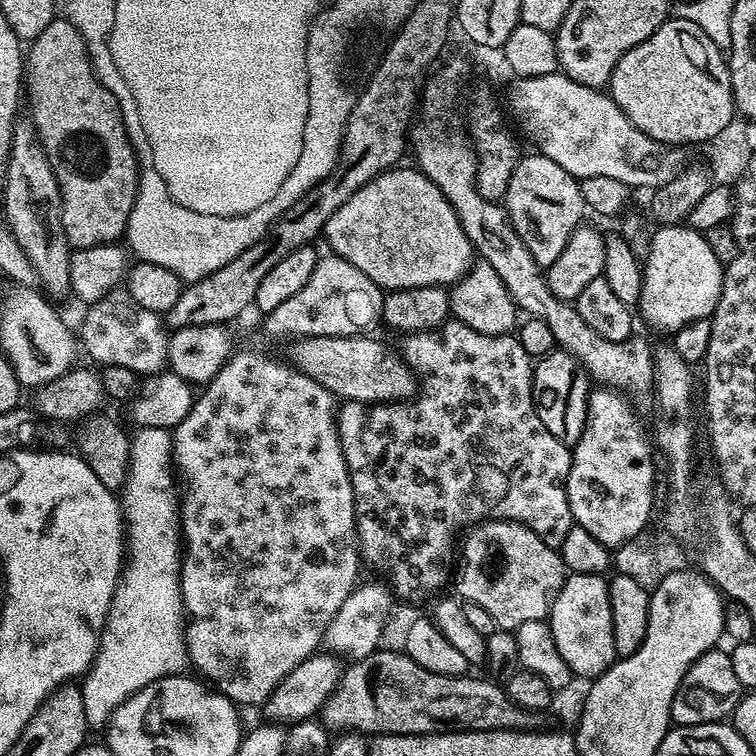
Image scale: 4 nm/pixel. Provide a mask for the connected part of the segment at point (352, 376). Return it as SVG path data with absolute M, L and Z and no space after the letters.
M372 334L359 336L301 336L291 341L287 363L302 374L314 378L341 401L353 400L366 405L386 404L411 397L418 381L403 357L387 348Z

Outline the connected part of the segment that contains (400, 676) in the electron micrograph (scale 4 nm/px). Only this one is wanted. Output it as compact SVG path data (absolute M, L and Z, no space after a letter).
M403 651L371 652L366 658L351 661L341 671L338 686L324 703L318 713L318 719L329 733L387 734L390 736L424 736L427 732L531 732L541 727L541 713L532 712L529 708L514 703L507 691L500 688L491 679L479 680L473 674L451 676L450 674L434 674L434 670L426 670L418 666Z

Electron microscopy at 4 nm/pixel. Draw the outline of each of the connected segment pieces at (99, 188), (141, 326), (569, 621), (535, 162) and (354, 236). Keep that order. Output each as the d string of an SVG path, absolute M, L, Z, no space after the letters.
M53 18L50 26L46 26L46 30L42 30L42 34L38 34L38 38L27 45L26 104L27 107L28 104L32 107L30 123L36 130L36 137L40 140L41 146L44 147L44 153L54 170L54 178L60 187L60 217L62 218L62 226L66 230L66 238L69 244L72 245L73 249L102 246L103 244L116 244L119 241L119 236L121 239L128 231L130 210L136 201L136 187L140 181L140 165L136 162L136 151L132 149L132 143L124 125L118 98L114 98L112 91L97 78L96 72L92 68L92 59L88 57L88 44L82 38L80 31L73 26L71 20L67 18Z
M117 290L103 296L98 302L87 305L85 312L88 313L80 324L80 332L78 328L78 340L83 351L84 348L88 351L89 358L97 360L97 365L126 366L137 374L155 374L167 365L169 333L165 330L161 317L150 310L142 310L142 306L134 303L123 291Z
M571 573L554 598L546 623L552 632L554 646L558 646L558 654L566 658L566 666L570 666L573 677L595 678L616 663L608 580L603 575Z
M539 154L531 155L525 155L520 165L512 171L503 203L506 205L509 221L526 233L528 249L534 262L538 262L541 269L547 270L554 258L558 258L558 254L566 250L566 242L570 242L574 230L581 227L583 220L580 219L586 216L586 209L575 176L562 170L558 162L550 162L550 158Z
M393 167L378 174L362 190L350 194L338 210L326 222L322 236L328 239L333 253L346 262L358 266L362 274L371 276L374 283L382 290L397 288L417 288L418 286L451 286L465 275L474 262L474 249L462 230L462 222L458 222L458 214L446 202L442 190L430 182L424 173L412 168Z

